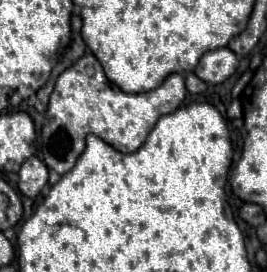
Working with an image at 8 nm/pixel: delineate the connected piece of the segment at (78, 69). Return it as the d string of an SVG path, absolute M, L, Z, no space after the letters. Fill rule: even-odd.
M84 53L72 67L60 73L56 79L54 91L50 95L46 119L42 125L42 159L48 169L64 175L68 173L80 153L84 151L86 133L94 133L104 139L108 145L116 147L122 153L134 153L148 137L156 121L176 111L186 97L184 77L180 73L168 75L164 83L148 93L130 95L110 83L104 75L102 65L92 53Z

